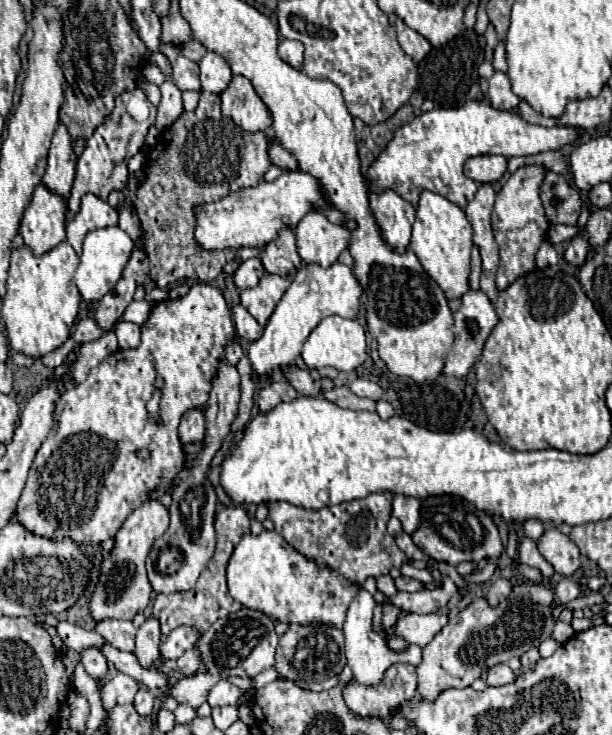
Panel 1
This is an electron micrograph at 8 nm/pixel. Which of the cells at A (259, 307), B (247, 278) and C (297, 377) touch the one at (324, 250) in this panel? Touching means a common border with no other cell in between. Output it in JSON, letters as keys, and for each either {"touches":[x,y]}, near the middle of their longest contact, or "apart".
{"A":"apart","B":"apart","C":"apart"}

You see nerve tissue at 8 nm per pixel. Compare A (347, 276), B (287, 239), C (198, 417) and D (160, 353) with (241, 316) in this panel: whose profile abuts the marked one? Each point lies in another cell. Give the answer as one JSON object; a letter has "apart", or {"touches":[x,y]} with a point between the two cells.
{"A":{"touches":[259,337]},"B":"apart","C":"apart","D":{"touches":[234,324]}}

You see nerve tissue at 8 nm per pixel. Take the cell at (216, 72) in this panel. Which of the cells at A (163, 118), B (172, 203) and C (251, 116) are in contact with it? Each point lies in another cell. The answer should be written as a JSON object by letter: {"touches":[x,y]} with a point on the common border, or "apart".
{"A":"apart","B":{"touches":[211,91]},"C":{"touches":[227,85]}}

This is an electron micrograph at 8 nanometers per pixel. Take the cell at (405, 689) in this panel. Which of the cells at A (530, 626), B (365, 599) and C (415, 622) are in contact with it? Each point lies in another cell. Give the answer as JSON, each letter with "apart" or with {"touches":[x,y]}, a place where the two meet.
{"A":{"touches":[417,681]},"B":{"touches":[383,673]},"C":"apart"}

